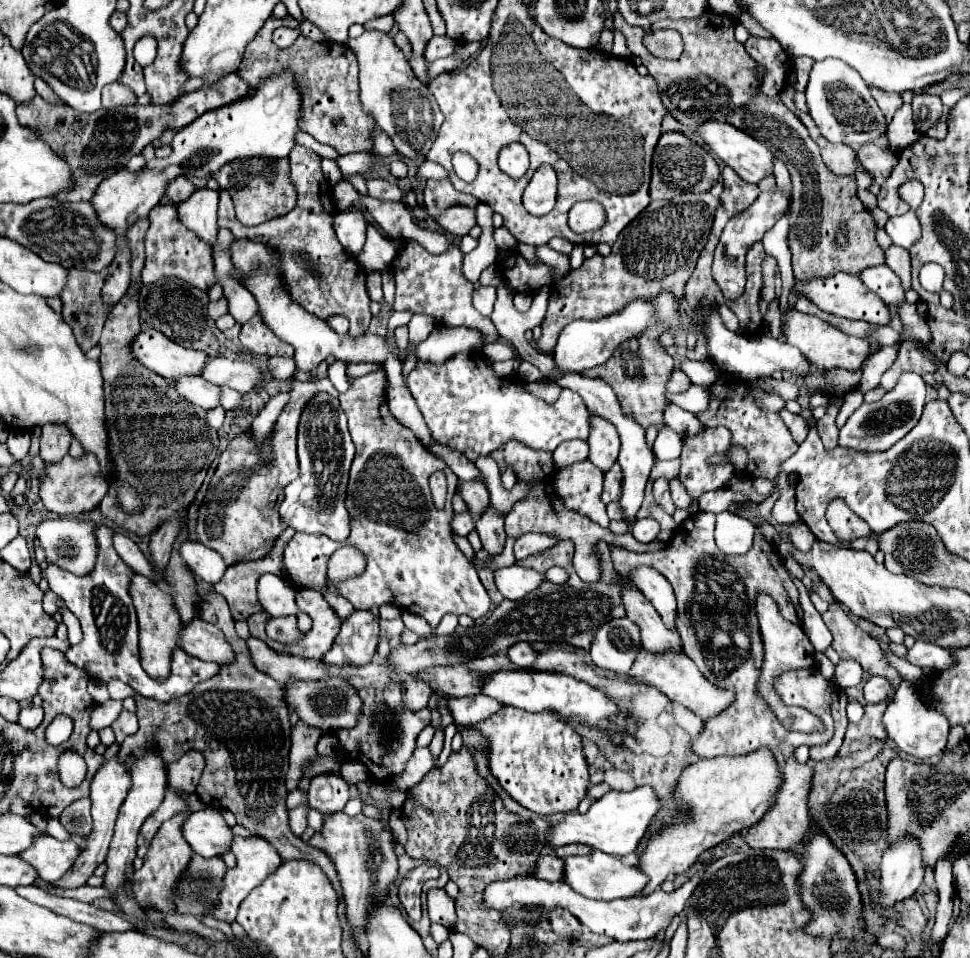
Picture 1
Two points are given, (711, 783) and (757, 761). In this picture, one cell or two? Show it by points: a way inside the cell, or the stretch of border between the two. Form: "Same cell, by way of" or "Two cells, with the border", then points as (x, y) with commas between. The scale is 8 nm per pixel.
Same cell, by way of (733, 768)

